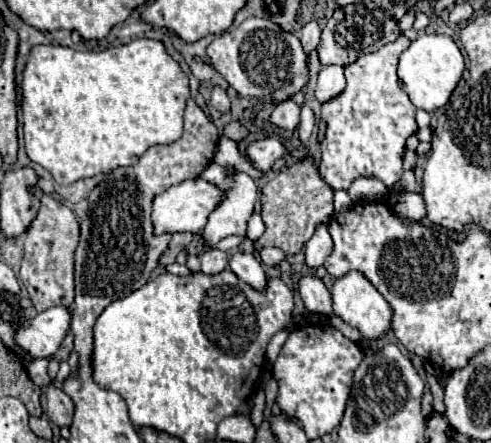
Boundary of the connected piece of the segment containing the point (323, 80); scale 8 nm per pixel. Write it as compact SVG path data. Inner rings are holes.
M327 65L319 71L319 81L317 81L317 89L315 93L323 93L323 103L333 99L335 95L339 95L345 89L345 75L343 75L343 67L341 65Z

